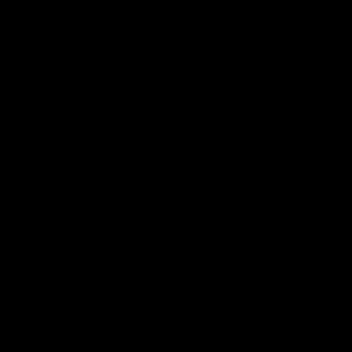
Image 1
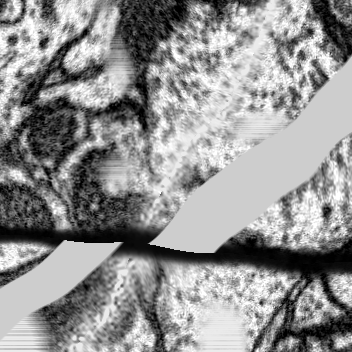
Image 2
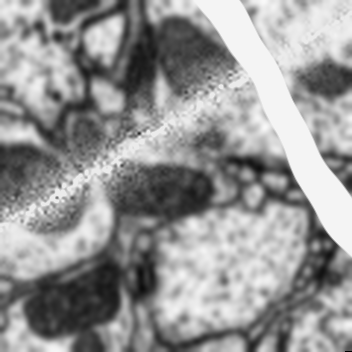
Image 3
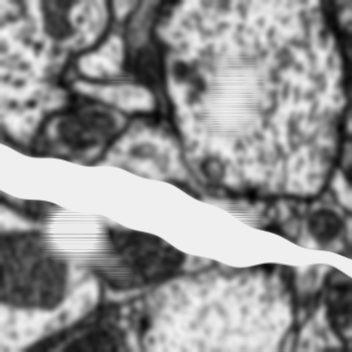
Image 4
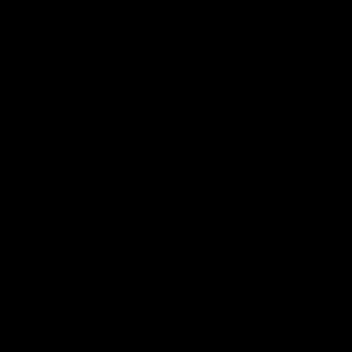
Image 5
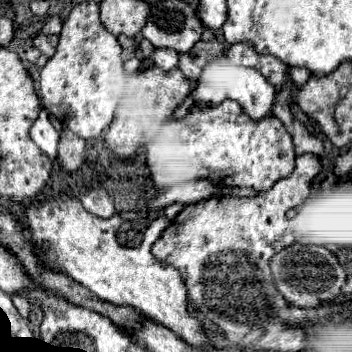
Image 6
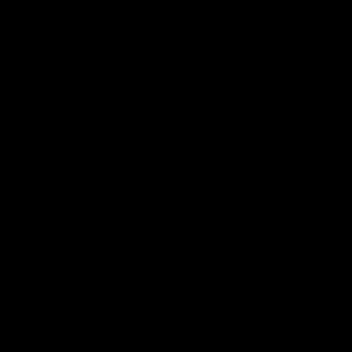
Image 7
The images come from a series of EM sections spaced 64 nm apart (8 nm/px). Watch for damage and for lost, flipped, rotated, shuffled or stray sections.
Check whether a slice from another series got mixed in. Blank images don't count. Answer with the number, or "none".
6

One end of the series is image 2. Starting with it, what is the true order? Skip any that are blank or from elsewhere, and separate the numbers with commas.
2, 4, 3

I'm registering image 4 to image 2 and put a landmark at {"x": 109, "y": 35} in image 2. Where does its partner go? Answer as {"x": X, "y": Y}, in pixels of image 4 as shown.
{"x": 122, "y": 58}

